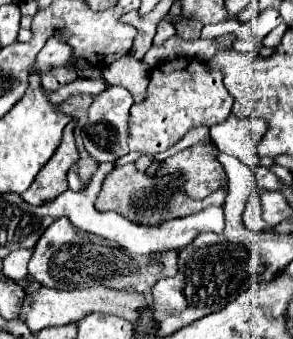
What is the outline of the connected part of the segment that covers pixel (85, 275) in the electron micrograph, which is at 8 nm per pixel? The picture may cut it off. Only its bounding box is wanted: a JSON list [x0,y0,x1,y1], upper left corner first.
[28,218,178,292]

